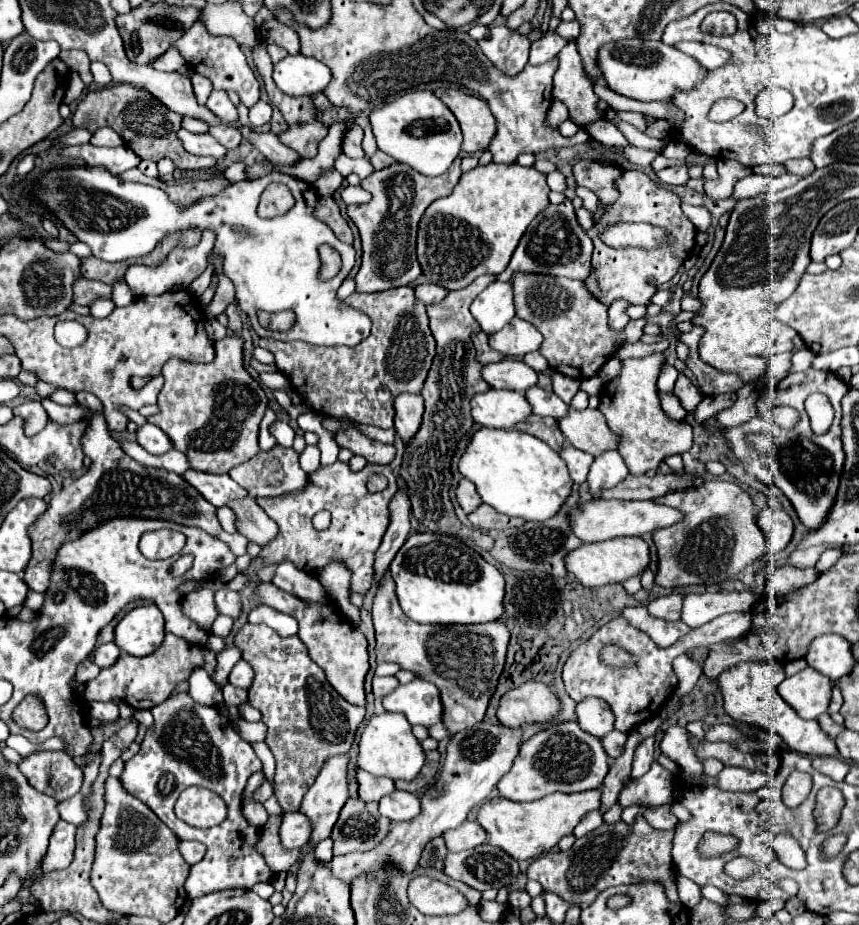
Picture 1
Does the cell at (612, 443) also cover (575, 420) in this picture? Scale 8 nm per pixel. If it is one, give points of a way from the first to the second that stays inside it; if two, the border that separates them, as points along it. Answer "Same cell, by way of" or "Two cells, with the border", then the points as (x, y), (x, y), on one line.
Same cell, by way of (594, 435)

